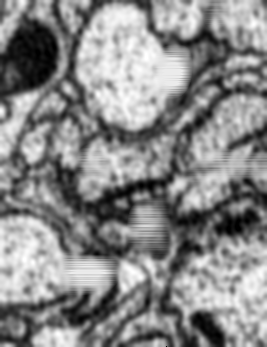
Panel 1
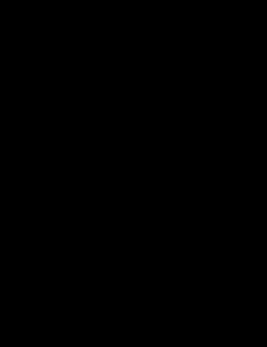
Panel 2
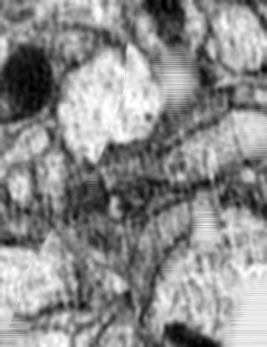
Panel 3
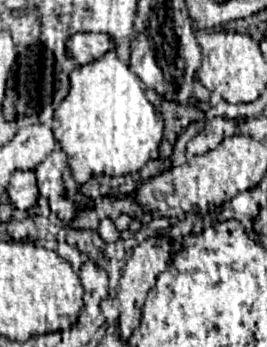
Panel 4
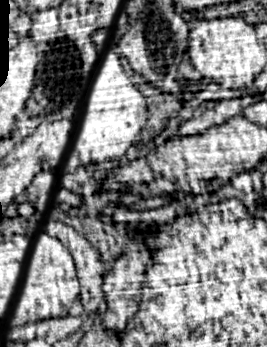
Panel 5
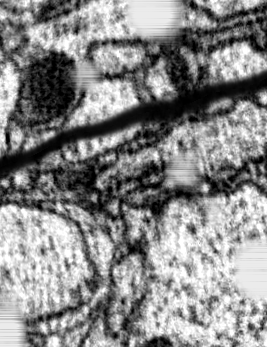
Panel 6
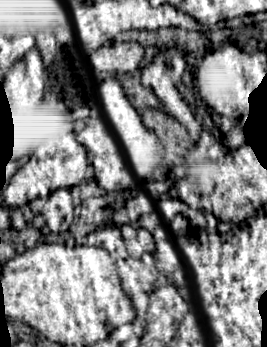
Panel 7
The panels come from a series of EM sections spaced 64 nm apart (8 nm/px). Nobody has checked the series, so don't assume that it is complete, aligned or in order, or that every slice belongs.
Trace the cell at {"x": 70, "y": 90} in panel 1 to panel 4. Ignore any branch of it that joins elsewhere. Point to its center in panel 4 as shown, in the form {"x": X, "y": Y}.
{"x": 49, "y": 175}

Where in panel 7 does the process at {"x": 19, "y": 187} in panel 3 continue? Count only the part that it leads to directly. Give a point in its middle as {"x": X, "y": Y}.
{"x": 59, "y": 214}

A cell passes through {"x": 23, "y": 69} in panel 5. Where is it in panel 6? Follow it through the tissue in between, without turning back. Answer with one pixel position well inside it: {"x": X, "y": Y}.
{"x": 0, "y": 91}

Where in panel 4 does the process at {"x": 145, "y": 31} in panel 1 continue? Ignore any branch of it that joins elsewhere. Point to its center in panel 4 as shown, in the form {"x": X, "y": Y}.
{"x": 106, "y": 127}

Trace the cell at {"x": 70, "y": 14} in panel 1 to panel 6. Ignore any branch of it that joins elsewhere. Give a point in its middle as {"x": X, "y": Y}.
{"x": 110, "y": 60}

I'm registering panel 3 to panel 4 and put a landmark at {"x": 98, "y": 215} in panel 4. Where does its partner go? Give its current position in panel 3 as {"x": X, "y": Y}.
{"x": 107, "y": 191}

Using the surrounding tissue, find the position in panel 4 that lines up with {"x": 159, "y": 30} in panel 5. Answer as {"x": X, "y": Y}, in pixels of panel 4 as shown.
{"x": 169, "y": 47}

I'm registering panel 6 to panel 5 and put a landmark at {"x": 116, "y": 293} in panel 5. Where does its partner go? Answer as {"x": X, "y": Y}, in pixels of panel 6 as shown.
{"x": 123, "y": 278}

